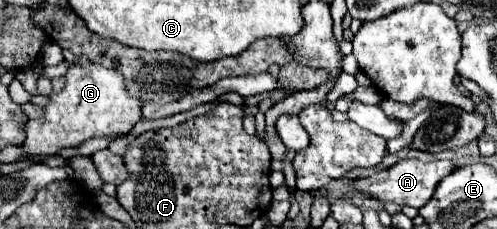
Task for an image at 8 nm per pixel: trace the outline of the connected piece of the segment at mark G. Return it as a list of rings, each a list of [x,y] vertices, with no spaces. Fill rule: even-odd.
[[[99,63],[71,65],[67,71],[67,83],[45,107],[45,117],[31,119],[25,125],[27,139],[23,143],[25,157],[55,157],[61,149],[79,147],[93,137],[125,135],[141,119],[141,101],[131,97],[123,85],[123,75],[115,69],[107,69]]]

